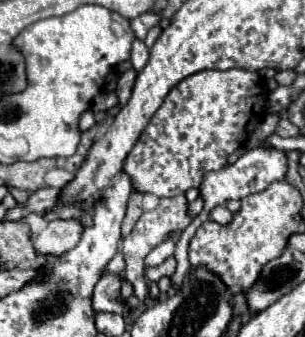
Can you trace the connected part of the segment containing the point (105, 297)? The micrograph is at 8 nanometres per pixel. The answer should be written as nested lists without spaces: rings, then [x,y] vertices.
[[[109,273],[97,281],[95,293],[93,293],[93,309],[97,313],[109,311],[117,315],[127,315],[131,311],[127,301],[121,297],[121,277],[119,275]]]

